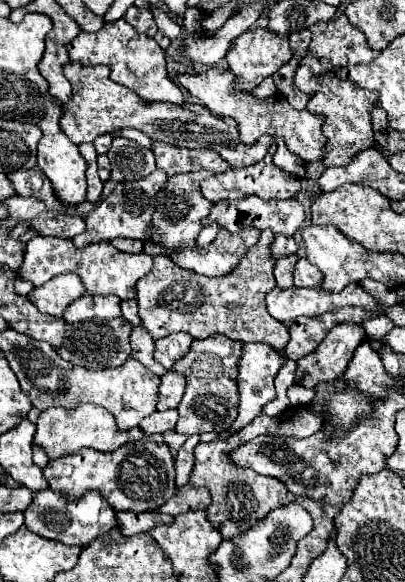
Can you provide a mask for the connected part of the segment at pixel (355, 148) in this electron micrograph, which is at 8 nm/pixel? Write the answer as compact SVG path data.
M334 72L322 74L320 90L308 100L306 108L312 114L326 116L324 126L322 126L322 132L328 138L328 144L326 144L326 150L324 150L326 154L324 154L324 160L322 160L322 164L326 168L346 166L354 154L372 146L374 138L372 138L370 112L376 104L378 104L378 92L358 88L352 80L342 82Z

